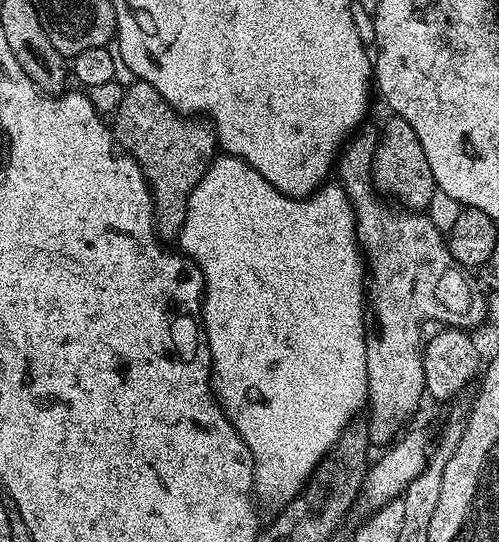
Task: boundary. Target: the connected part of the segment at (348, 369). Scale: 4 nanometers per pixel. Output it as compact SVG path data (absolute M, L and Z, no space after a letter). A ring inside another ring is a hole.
M224 153L218 154L214 158L209 171L199 181L199 185L195 185L195 189L191 193L191 197L187 201L187 217L183 221L183 229L179 236L180 250L185 258L192 259L193 264L203 273L203 281L205 282L205 298L201 300L201 322L205 325L205 336L209 342L209 352L211 353L211 382L213 384L213 394L216 395L218 403L225 411L225 416L231 421L231 425L239 433L239 437L243 437L243 441L249 446L249 452L253 458L253 486L256 494L261 495L269 503L277 503L276 505L284 505L292 501L295 496L300 493L302 487L309 481L309 476L320 465L326 453L335 445L335 441L339 441L342 431L347 424L352 423L358 418L357 411L366 406L367 403L367 365L365 364L365 333L367 330L367 267L363 262L363 256L360 246L357 242L357 219L353 215L353 206L349 200L349 192L344 191L340 182L329 181L317 188L312 195L304 199L294 199L292 195L285 195L279 189L275 189L268 183L262 175L255 169L251 169L251 165L247 165L241 159L237 159L233 155Z

